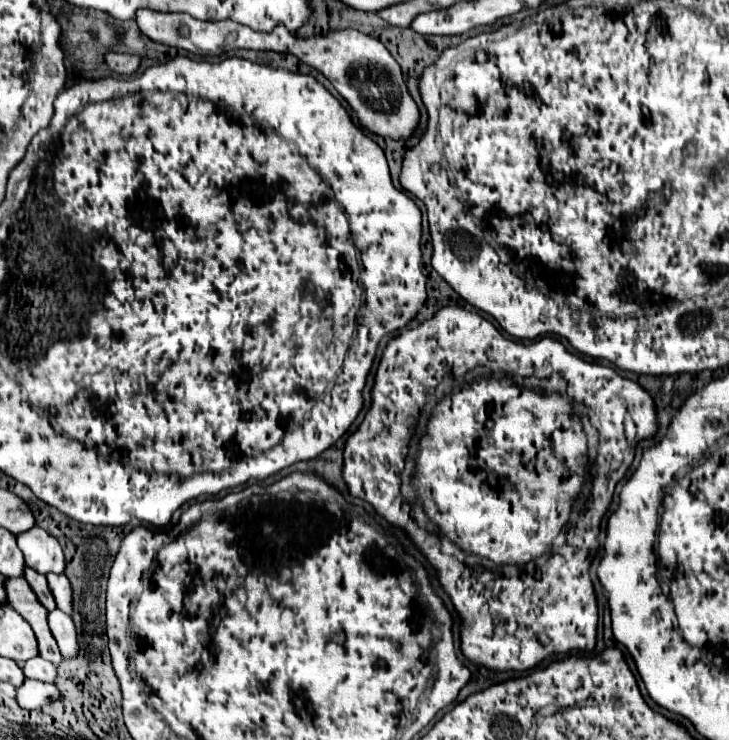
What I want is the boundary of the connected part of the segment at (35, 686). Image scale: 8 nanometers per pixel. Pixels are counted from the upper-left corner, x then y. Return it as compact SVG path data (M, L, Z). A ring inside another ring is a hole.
M26 679L22 687L18 687L18 705L22 709L42 709L46 703L60 701L62 693L54 683L42 683L34 679Z

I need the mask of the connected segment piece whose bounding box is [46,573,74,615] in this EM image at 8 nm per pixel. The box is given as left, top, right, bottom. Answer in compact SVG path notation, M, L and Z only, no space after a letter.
M50 573L46 577L48 577L48 585L50 585L50 589L56 597L58 609L72 615L72 609L74 609L74 605L72 605L72 585L70 585L68 577L66 575L54 575L54 573Z

